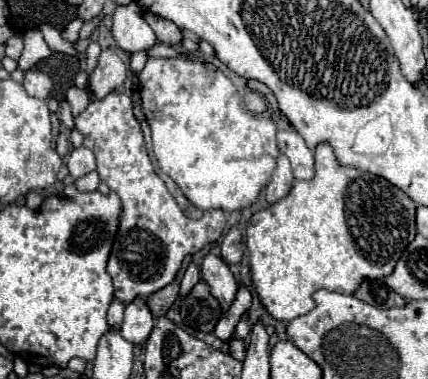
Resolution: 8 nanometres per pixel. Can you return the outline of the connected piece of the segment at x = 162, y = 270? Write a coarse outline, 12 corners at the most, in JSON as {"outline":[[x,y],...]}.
{"outline":[[132,99],[76,117],[122,201],[108,259],[114,297],[148,299],[226,215],[182,213],[154,173]]}

